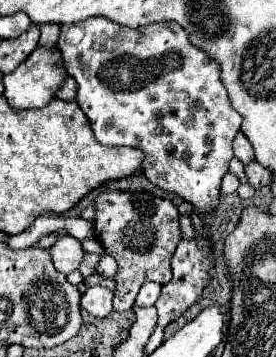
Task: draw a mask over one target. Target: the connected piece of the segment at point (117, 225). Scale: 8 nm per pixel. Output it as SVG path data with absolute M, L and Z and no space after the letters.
M104 190L94 200L94 236L118 262L118 272L114 276L114 310L126 312L132 308L140 286L148 280L166 284L172 278L170 258L182 240L178 210L172 200L160 198L148 192L122 192L122 190Z

